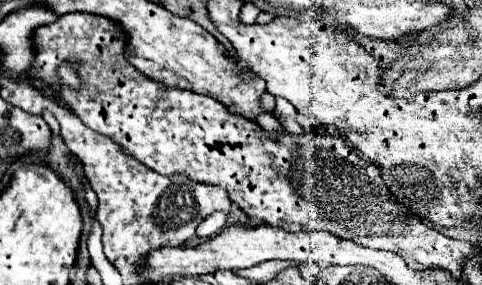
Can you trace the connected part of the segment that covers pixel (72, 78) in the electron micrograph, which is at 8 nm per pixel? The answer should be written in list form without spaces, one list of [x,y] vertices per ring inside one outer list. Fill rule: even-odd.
[[[65,63],[61,69],[59,69],[59,75],[61,75],[61,79],[67,83],[67,85],[73,85],[73,87],[79,87],[79,77],[75,75],[75,71],[73,71],[73,67],[71,67],[71,63]]]

